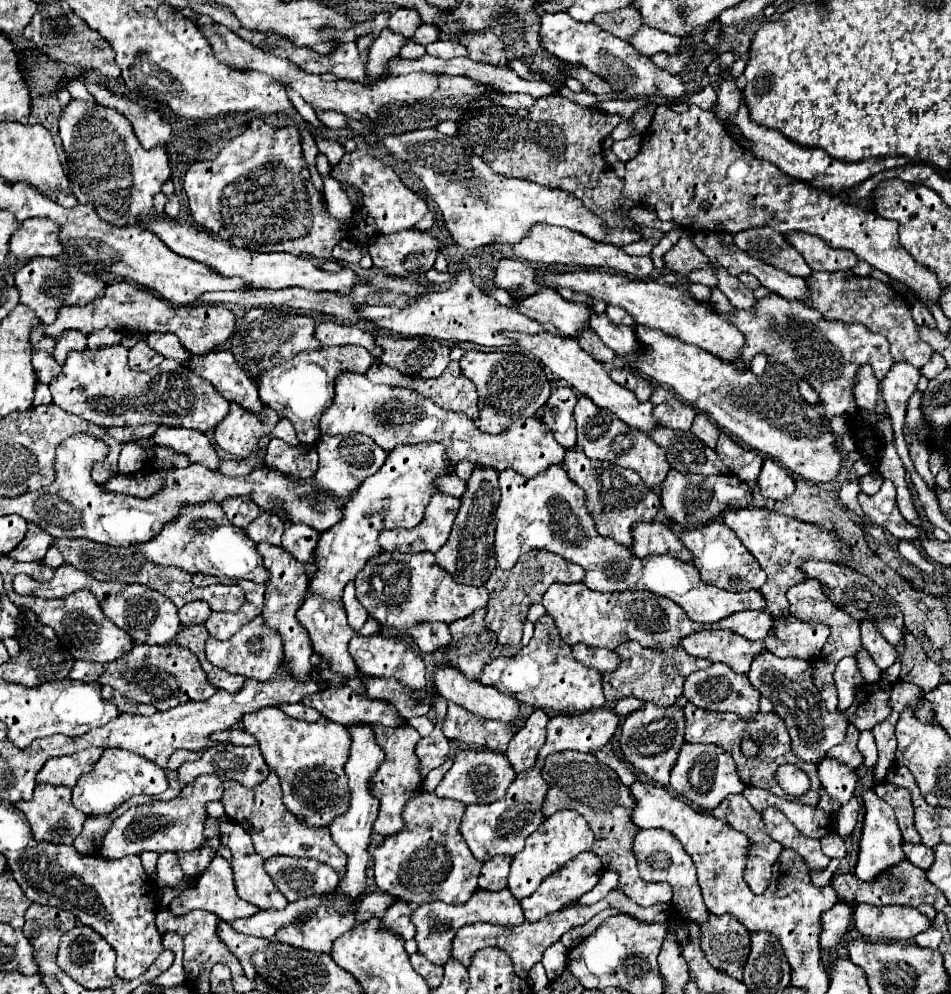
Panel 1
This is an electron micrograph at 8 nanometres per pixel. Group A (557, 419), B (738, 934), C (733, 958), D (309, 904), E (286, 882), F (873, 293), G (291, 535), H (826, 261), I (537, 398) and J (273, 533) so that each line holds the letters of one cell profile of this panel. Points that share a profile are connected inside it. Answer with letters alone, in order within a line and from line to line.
A
B C
D
E
F
G
H
I
J

